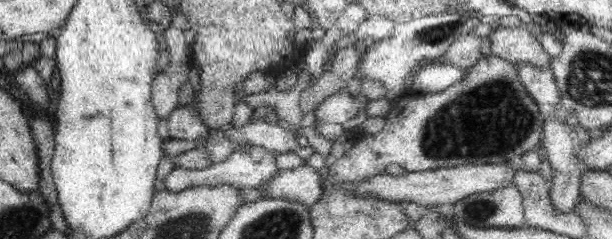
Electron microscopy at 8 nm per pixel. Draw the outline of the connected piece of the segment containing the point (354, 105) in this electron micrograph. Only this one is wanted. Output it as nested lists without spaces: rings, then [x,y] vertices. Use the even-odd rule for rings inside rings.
[[[347,89],[328,97],[314,112],[316,121],[313,127],[315,129],[321,124],[344,125],[366,106],[365,97],[360,95],[358,98],[353,98]]]

